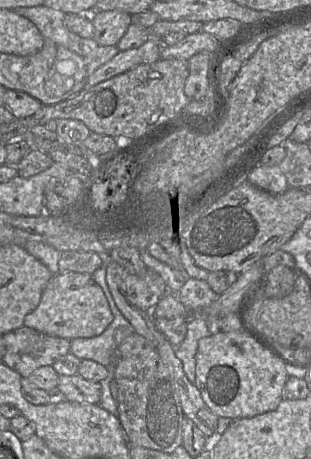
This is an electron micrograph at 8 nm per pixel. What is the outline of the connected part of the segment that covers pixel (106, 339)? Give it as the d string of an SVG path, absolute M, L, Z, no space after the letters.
M103 265L92 274L94 280L101 286L109 302L114 319L100 335L91 338L75 338L70 340L70 353L80 360L96 361L106 367L113 362L113 356L118 346L135 332L132 324L123 316L117 307L106 282L106 266Z

